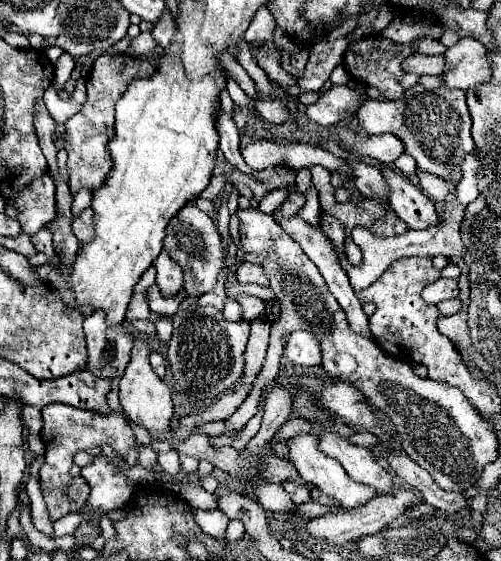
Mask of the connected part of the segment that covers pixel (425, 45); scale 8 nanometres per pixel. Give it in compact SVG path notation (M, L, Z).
M420 37L420 39L416 39L414 51L416 53L422 53L422 55L442 55L446 51L446 47L440 41L436 41L436 39Z

